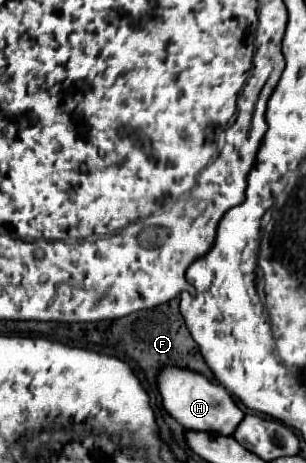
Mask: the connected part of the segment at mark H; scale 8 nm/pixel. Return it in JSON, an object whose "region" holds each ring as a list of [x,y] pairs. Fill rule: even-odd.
{"region":[[[163,368],[157,376],[157,384],[159,384],[159,392],[163,396],[165,410],[179,424],[183,424],[189,430],[207,432],[207,434],[215,434],[215,436],[219,436],[219,434],[233,436],[245,416],[221,384],[213,384],[197,372],[183,370],[183,368]]]}

